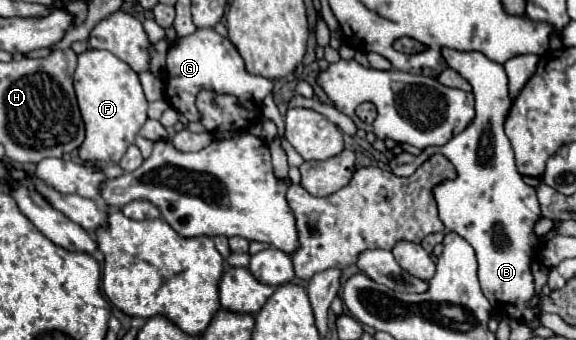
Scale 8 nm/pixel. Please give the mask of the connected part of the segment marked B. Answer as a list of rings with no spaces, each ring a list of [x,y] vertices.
[[[445,47],[443,57],[451,69],[461,73],[471,83],[475,95],[475,119],[465,131],[441,147],[427,147],[419,157],[411,153],[397,155],[389,163],[391,171],[399,177],[411,177],[433,153],[443,153],[457,167],[457,179],[445,179],[433,187],[433,195],[439,205],[439,219],[447,229],[443,229],[443,233],[427,235],[421,245],[427,253],[431,253],[447,233],[455,231],[461,235],[477,253],[479,283],[493,309],[517,321],[533,321],[539,317],[539,311],[527,303],[535,291],[529,261],[533,245],[539,241],[539,237],[535,237],[531,231],[535,221],[541,217],[541,211],[535,189],[523,183],[523,177],[515,167],[513,147],[503,133],[503,123],[511,107],[505,69],[477,51],[461,53]]]

